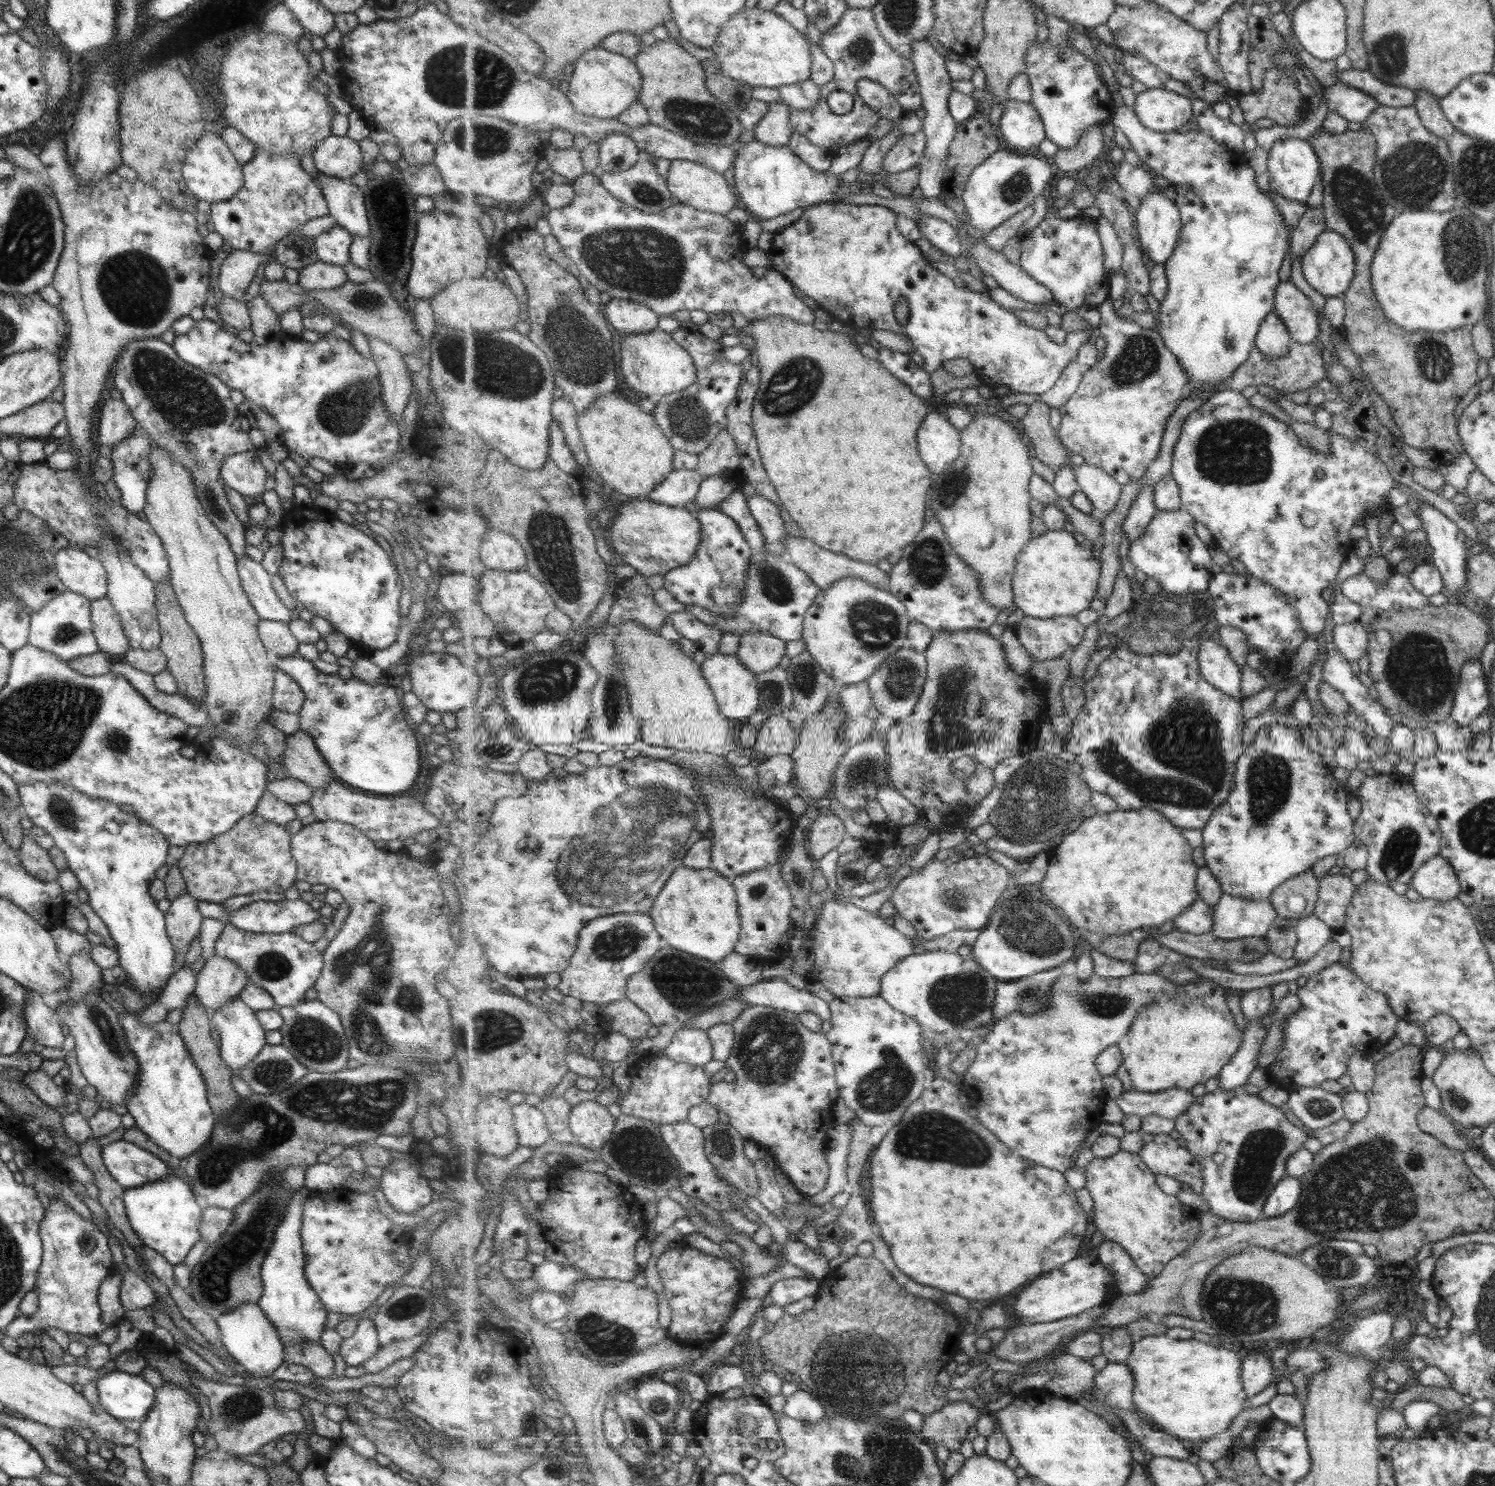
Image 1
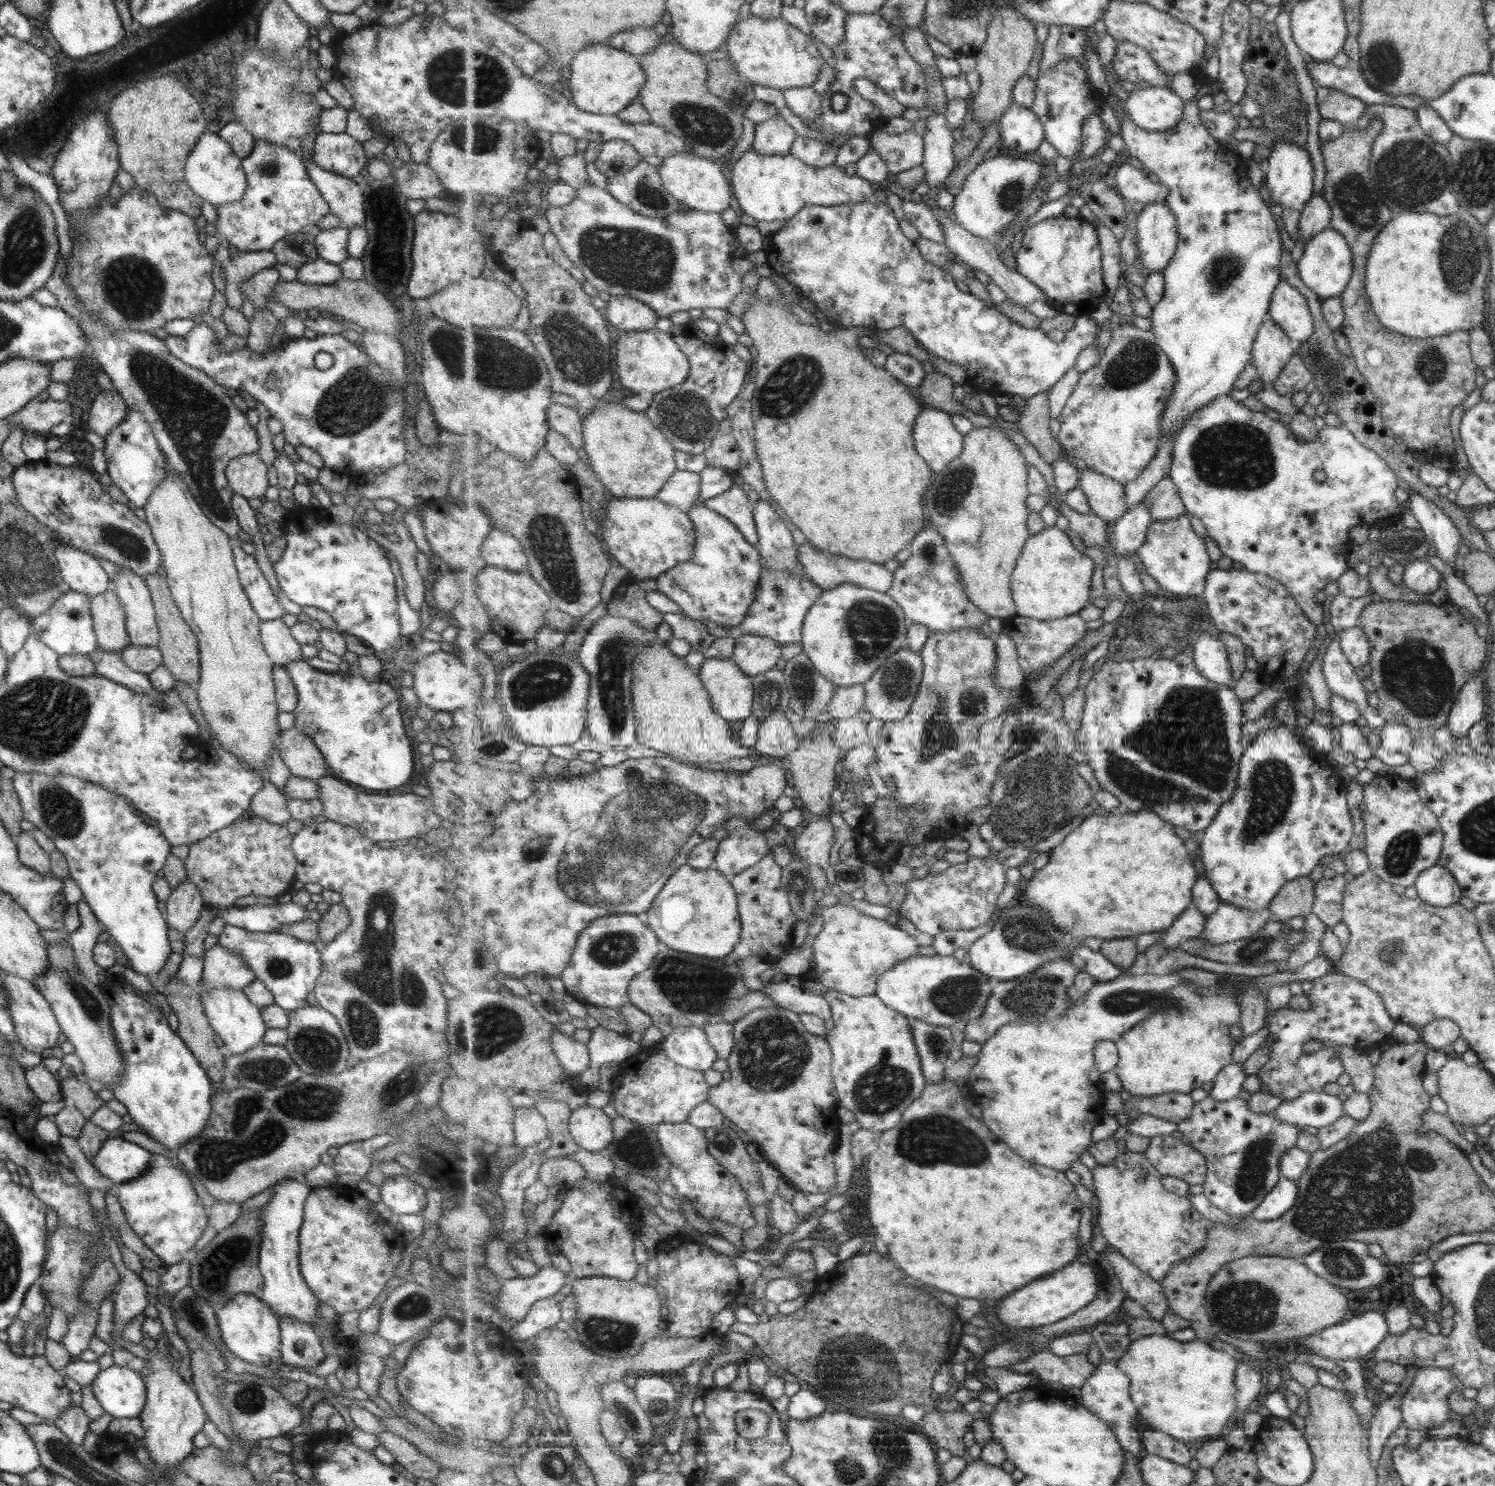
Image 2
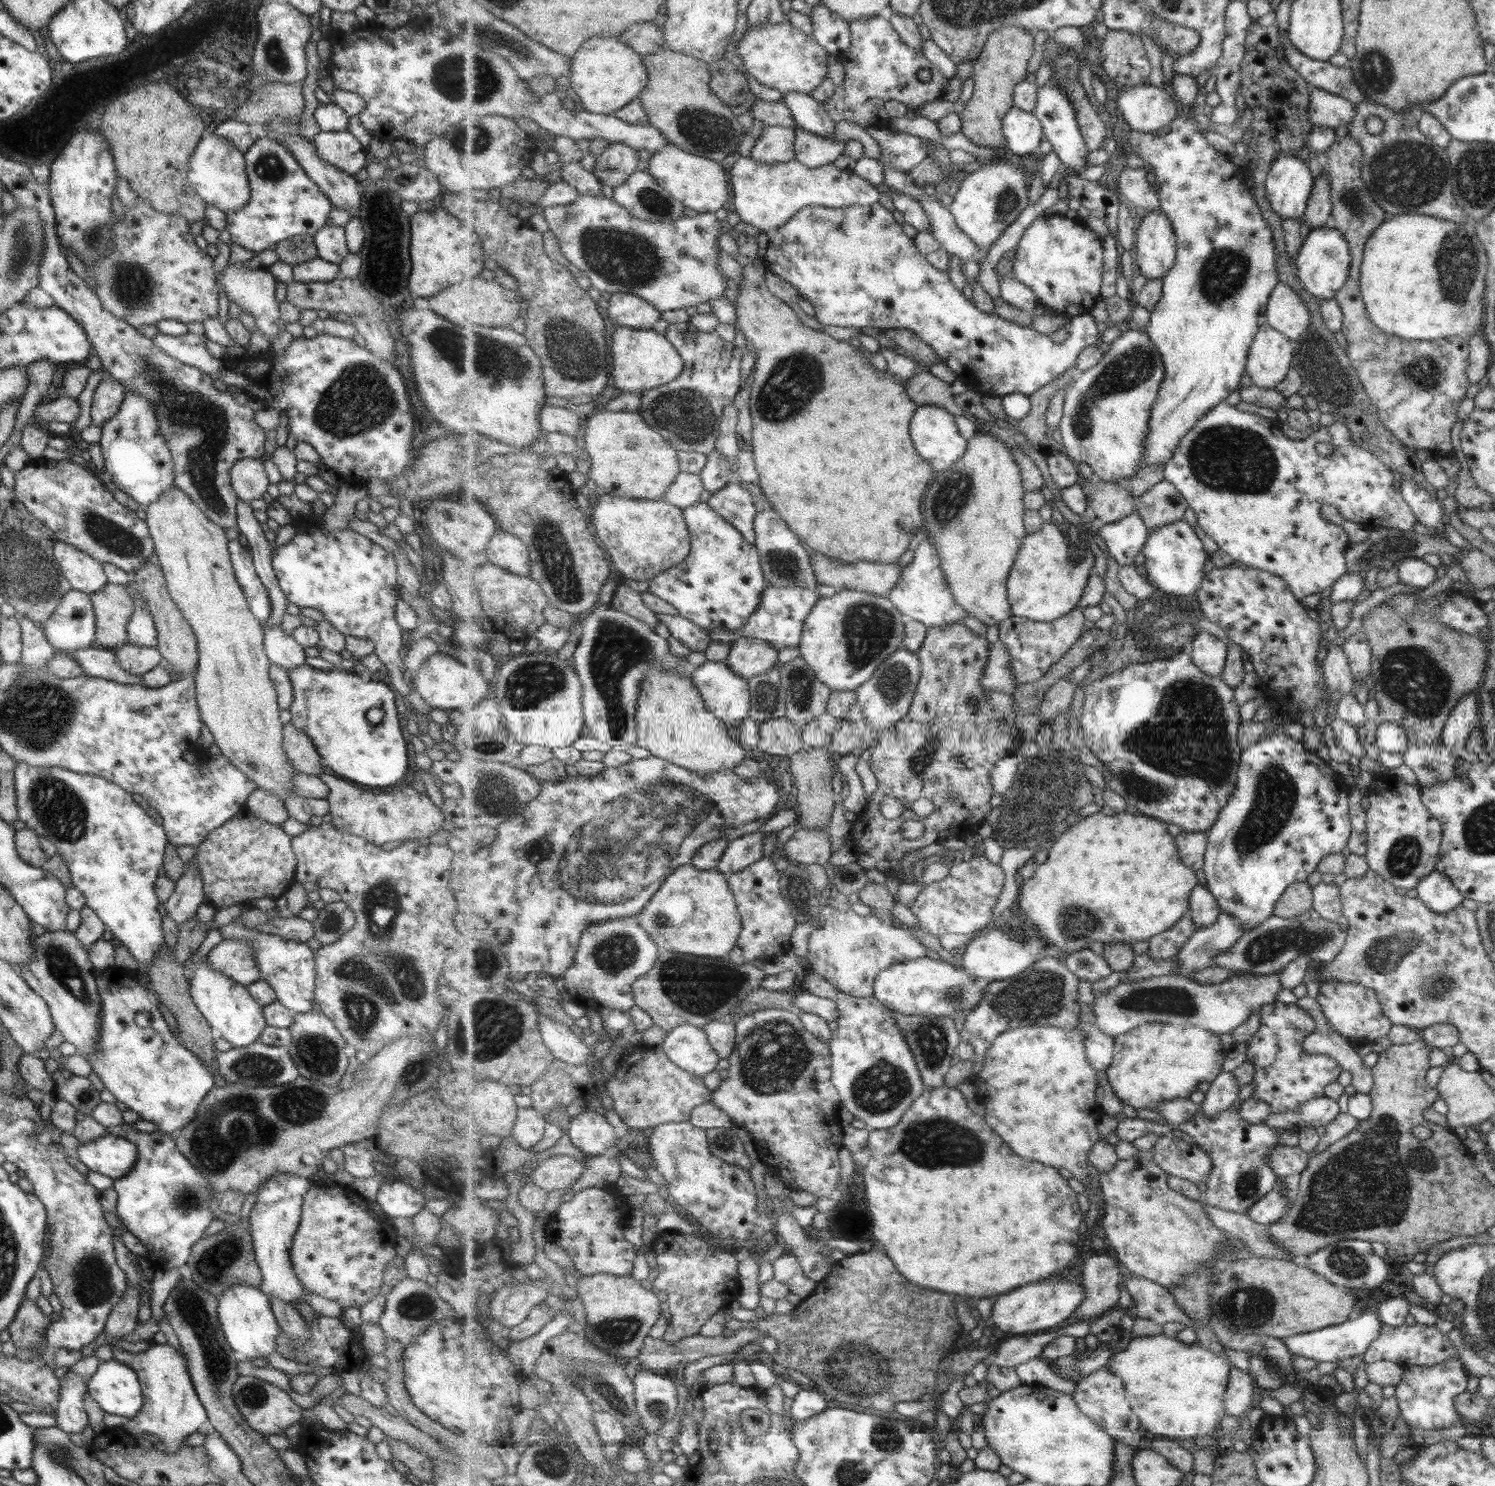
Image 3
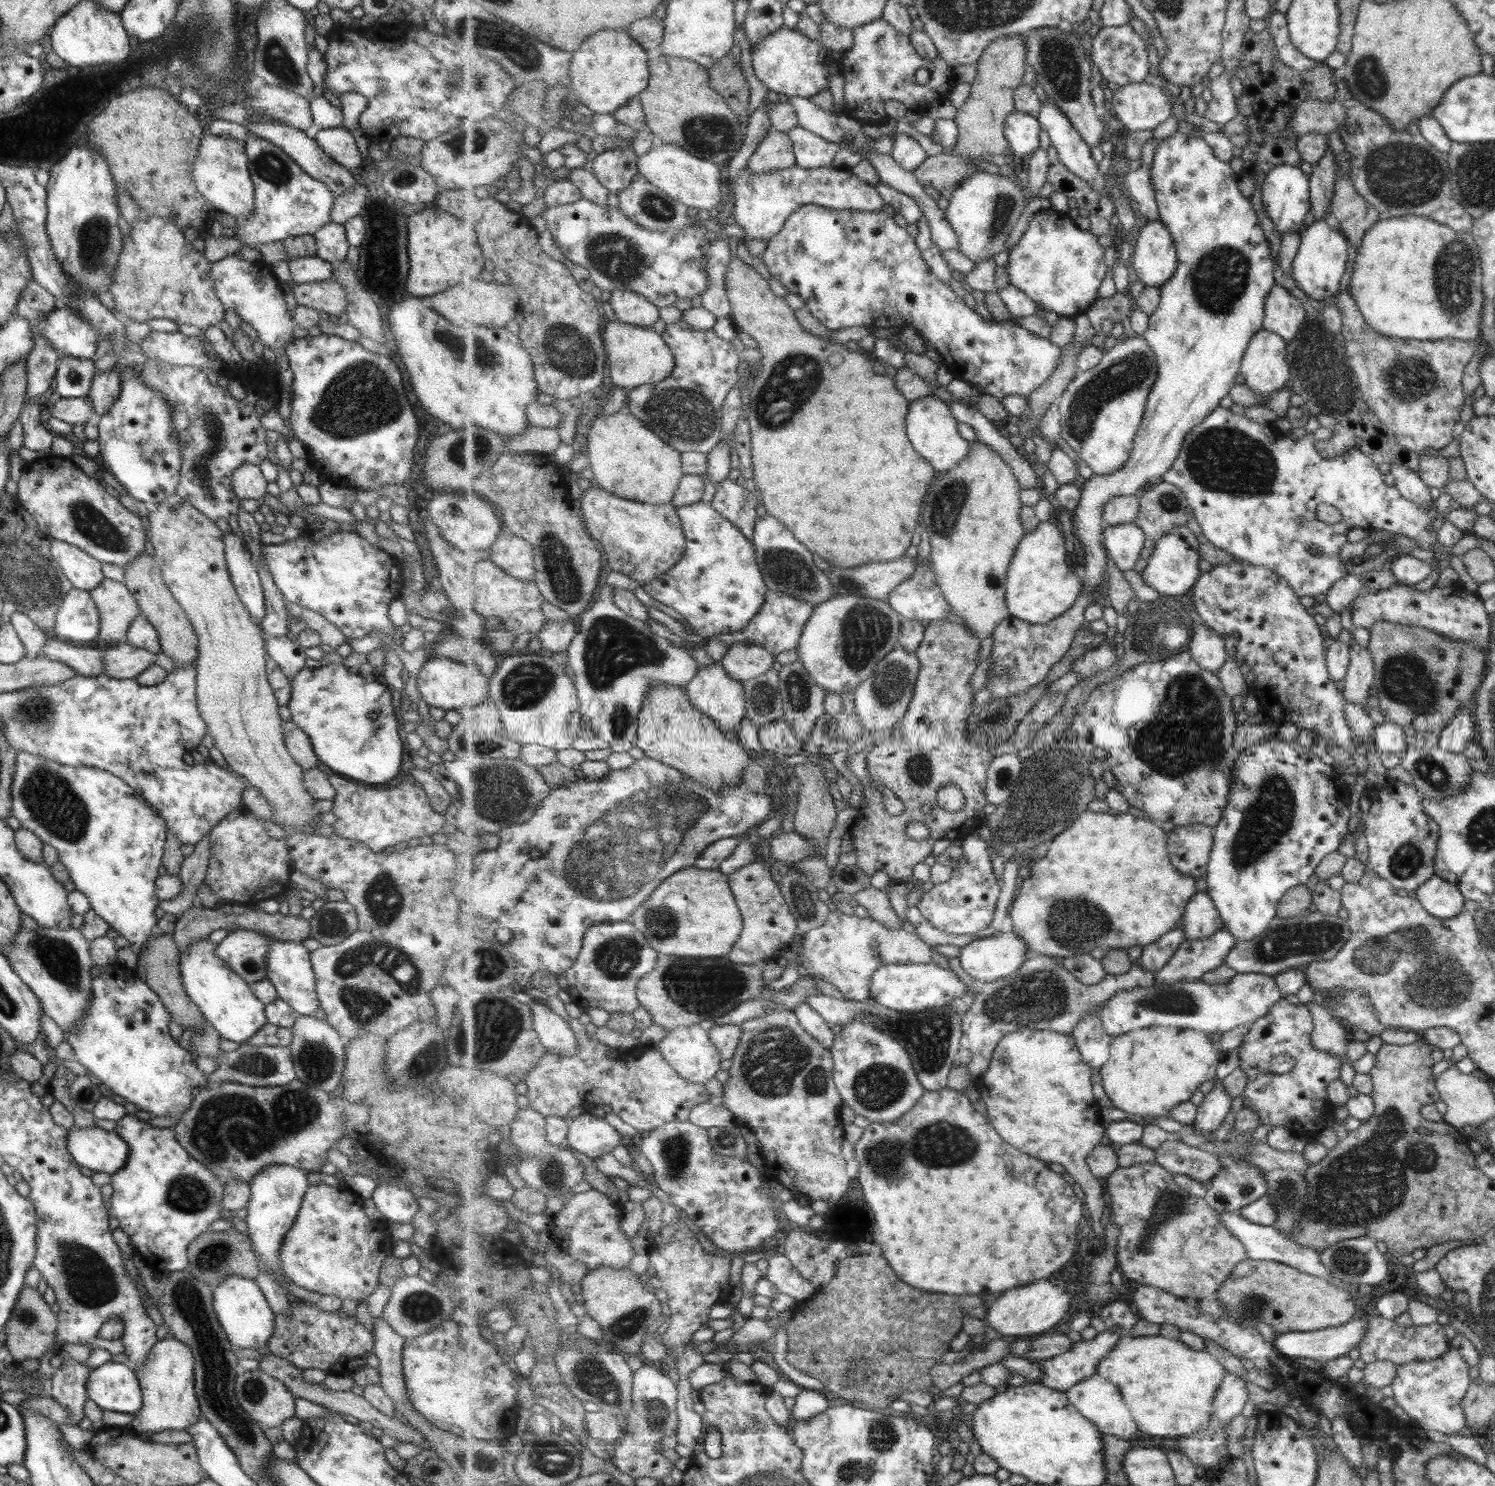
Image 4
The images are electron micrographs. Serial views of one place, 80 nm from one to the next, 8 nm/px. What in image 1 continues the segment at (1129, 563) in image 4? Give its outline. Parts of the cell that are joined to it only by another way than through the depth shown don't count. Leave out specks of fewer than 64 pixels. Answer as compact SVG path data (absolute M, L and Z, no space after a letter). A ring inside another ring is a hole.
M1146 484L1139 496L1133 502L1131 510L1123 523L1124 535L1129 537L1131 544L1135 543L1143 532L1149 527L1149 523L1159 513L1155 504L1155 484Z

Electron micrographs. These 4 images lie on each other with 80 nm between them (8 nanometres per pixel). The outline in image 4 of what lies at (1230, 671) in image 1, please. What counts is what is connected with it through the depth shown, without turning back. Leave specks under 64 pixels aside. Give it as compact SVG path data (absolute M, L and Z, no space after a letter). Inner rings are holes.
M1203 623L1193 625L1192 637L1185 648L1190 651L1199 666L1218 674L1229 659L1223 638Z

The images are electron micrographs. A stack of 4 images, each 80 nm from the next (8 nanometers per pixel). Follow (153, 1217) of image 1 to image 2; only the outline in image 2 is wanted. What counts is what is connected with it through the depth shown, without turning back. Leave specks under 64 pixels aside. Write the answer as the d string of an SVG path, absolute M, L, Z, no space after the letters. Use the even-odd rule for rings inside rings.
M161 1154L150 1156L151 1162L137 1178L114 1186L116 1199L127 1226L141 1242L167 1267L181 1265L207 1226L207 1209L201 1205L189 1176L181 1170L179 1162L171 1162Z

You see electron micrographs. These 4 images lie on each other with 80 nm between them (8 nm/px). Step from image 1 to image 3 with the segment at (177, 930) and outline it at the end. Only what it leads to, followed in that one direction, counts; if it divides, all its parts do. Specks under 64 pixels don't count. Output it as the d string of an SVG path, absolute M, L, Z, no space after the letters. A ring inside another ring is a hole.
M193 860L185 864L184 873L174 883L173 894L163 901L161 906L165 909L167 916L178 925L191 918L191 915L195 915L197 906L205 902L202 878Z

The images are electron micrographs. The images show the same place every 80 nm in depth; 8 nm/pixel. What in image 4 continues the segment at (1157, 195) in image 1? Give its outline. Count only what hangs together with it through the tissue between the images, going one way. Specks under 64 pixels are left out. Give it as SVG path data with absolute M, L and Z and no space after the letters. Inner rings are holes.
M1148 220L1140 229L1131 255L1136 276L1145 286L1161 288L1178 269L1178 249L1162 220Z

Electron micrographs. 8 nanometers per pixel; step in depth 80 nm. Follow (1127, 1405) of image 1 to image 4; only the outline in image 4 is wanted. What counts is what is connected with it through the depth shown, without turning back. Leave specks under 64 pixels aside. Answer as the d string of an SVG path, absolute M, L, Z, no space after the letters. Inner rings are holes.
M1098 1373L1079 1381L1079 1384L1070 1388L1066 1393L1070 1397L1073 1407L1081 1414L1086 1415L1103 1433L1114 1434L1120 1439L1127 1439L1128 1441L1141 1434L1137 1430L1137 1422L1133 1420L1129 1407L1125 1404L1121 1389Z

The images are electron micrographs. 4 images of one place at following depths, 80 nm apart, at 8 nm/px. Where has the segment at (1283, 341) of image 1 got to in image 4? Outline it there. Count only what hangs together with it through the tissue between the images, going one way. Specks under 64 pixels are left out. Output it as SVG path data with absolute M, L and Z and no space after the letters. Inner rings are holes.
M1264 329L1255 333L1243 357L1241 373L1244 383L1262 396L1280 390L1289 380L1281 335Z

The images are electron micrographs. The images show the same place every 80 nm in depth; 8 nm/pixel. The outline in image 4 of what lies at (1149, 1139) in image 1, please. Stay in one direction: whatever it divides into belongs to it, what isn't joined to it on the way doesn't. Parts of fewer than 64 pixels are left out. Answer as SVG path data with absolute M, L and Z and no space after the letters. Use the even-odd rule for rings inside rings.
M1172 1137L1154 1152L1156 1162L1174 1175L1183 1173L1195 1180L1209 1182L1222 1171L1219 1157L1195 1146L1187 1146L1181 1139Z

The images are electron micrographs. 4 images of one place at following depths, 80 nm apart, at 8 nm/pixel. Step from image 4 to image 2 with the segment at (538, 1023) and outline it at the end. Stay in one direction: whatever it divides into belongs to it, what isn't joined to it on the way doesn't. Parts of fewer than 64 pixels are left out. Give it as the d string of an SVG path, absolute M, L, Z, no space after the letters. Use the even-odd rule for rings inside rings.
M558 1029L555 1032L555 1038L551 1038L551 1043L555 1048L555 1055L558 1056L567 1072L580 1076L589 1070L591 1060L587 1045L577 1042L572 1035L563 1034Z

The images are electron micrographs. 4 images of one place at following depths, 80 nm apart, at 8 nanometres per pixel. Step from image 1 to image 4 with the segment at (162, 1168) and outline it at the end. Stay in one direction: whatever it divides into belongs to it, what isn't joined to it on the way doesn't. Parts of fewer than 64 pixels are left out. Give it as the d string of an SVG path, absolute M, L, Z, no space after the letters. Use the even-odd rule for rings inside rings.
M94 1124L67 1133L66 1148L79 1166L110 1176L127 1162L129 1152L114 1130L105 1131Z

